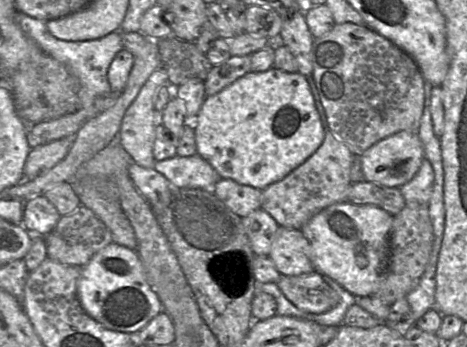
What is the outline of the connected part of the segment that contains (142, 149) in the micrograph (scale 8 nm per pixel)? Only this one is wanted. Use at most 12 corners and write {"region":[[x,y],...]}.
{"region":[[154,71],[126,110],[117,139],[131,162],[153,169],[161,112],[153,95],[168,84]]}

